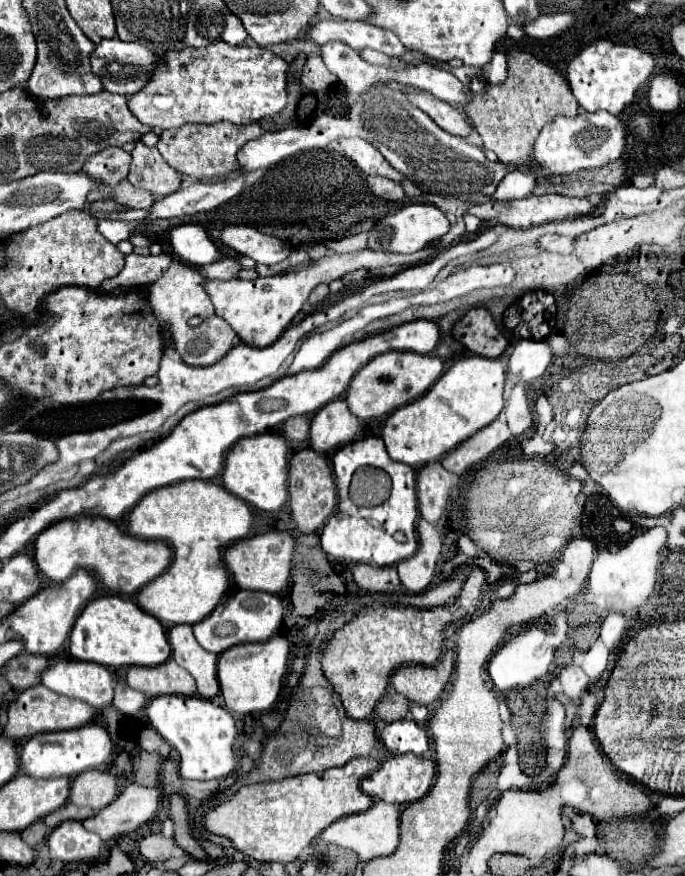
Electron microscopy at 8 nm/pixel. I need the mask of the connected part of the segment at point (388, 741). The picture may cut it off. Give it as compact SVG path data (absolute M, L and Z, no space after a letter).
M402 718L392 724L386 724L384 730L380 732L380 738L392 754L412 752L416 756L422 756L430 744L426 730L410 718Z

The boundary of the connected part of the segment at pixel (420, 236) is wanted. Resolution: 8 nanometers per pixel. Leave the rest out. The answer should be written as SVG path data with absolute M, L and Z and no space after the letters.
M408 204L404 208L400 208L394 214L388 214L382 222L378 222L372 230L370 230L370 238L368 238L368 246L372 250L388 250L388 252L398 252L398 254L412 254L418 252L426 246L436 244L446 232L448 232L450 222L446 220L444 212L440 212L436 206L432 204Z

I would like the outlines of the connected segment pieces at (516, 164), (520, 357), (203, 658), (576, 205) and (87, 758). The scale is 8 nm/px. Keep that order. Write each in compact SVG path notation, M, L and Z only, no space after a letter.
M526 52L508 54L508 80L502 86L488 86L484 96L472 96L468 116L476 132L484 140L484 148L492 150L498 160L510 168L524 168L532 160L532 146L540 130L556 116L578 116L578 102L568 82L550 66Z
M520 340L516 348L510 354L508 360L508 372L512 376L518 376L520 380L534 380L544 374L552 360L550 346L546 342L534 342L534 340Z
M178 624L168 632L168 642L172 646L172 658L176 664L186 668L196 680L198 694L202 698L214 698L220 692L216 678L216 660L218 654L204 650L194 634L190 624Z
M546 194L546 196L530 196L524 200L512 200L512 202L484 202L478 206L472 206L468 212L476 214L482 220L498 220L504 226L514 226L514 228L530 228L538 226L544 222L552 220L566 220L574 216L586 216L590 214L594 204L588 198L572 198L572 196L562 196L562 194Z
M86 724L76 730L36 734L26 740L20 752L20 772L32 778L74 778L84 770L100 768L110 760L112 740L102 726Z

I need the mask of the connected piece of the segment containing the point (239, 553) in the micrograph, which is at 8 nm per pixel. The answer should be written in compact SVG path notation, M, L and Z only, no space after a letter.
M264 532L246 540L238 540L236 544L228 546L224 552L224 564L234 578L238 588L248 590L262 590L278 594L290 576L290 560L294 552L294 540L288 532Z

